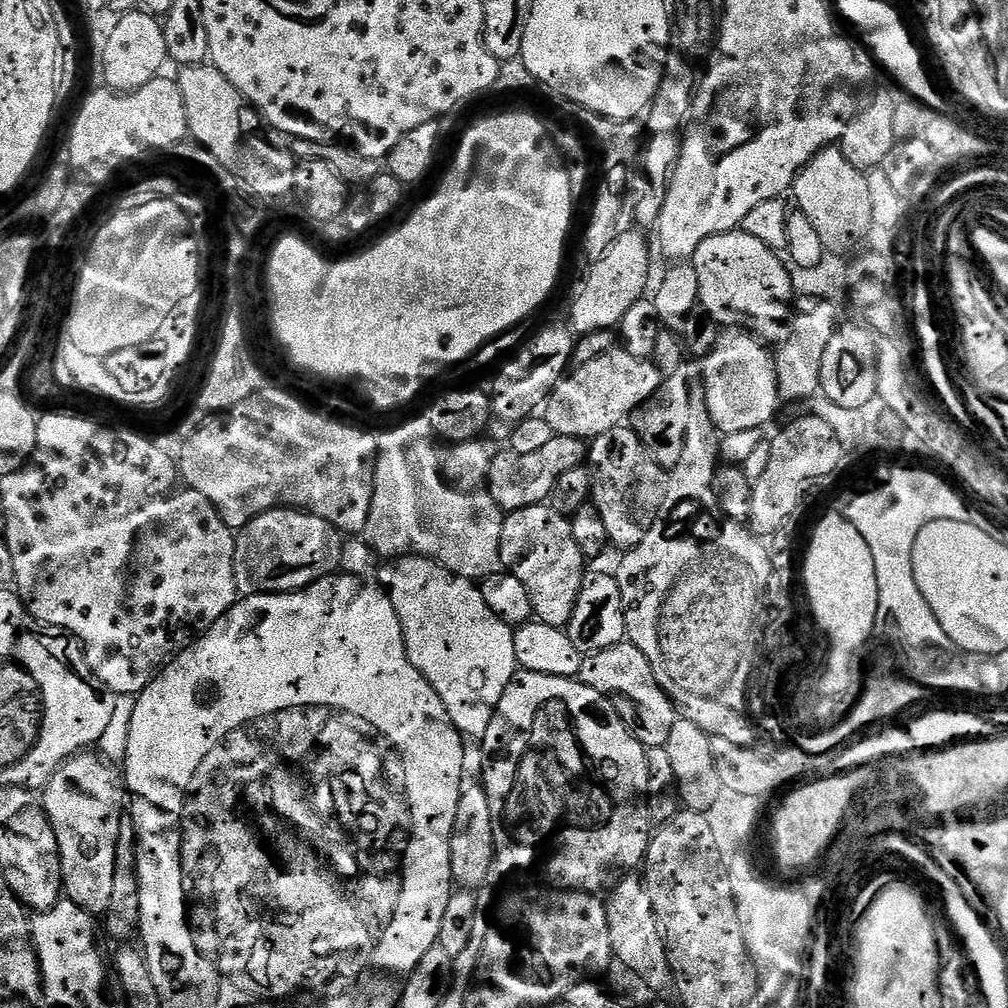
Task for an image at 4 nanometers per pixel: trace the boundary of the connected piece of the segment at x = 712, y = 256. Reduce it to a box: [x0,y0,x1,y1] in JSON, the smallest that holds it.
[690,230,794,341]

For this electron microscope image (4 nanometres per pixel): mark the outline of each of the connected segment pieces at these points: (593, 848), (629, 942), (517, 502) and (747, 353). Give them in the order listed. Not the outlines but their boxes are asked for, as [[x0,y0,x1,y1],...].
[[482,670,650,893],[606,874,674,994],[488,434,589,514],[702,330,782,434]]

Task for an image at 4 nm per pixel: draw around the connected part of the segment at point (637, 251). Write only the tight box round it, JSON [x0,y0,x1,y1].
[572,230,652,333]

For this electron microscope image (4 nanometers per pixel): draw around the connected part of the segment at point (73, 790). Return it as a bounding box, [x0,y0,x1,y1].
[42,750,126,914]

